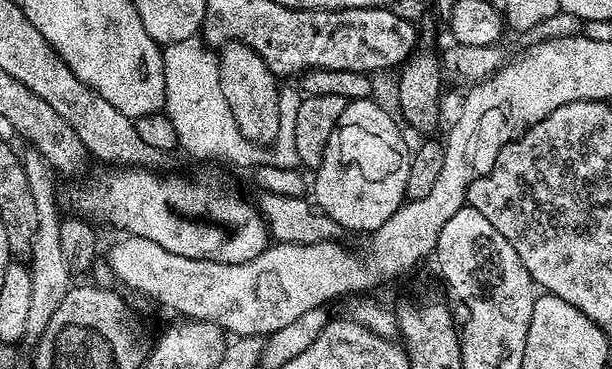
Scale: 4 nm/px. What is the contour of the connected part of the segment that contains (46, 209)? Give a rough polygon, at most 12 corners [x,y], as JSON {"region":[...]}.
{"region":[[44,155],[22,157],[36,202],[26,337],[37,339],[72,288],[60,248],[58,185]]}

